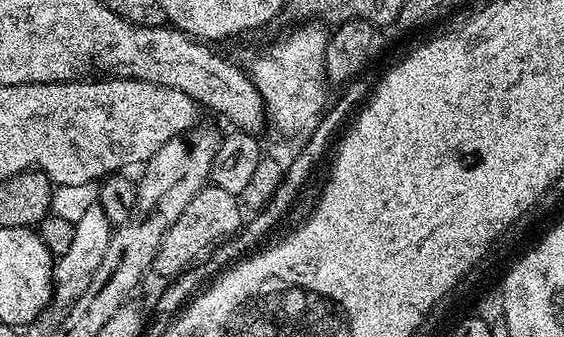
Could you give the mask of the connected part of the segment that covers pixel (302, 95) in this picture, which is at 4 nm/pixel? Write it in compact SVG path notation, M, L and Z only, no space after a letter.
M301 23L281 37L266 53L257 53L247 64L253 86L261 93L268 116L285 133L297 133L304 125L312 126L326 108L325 48L329 33L320 24Z

